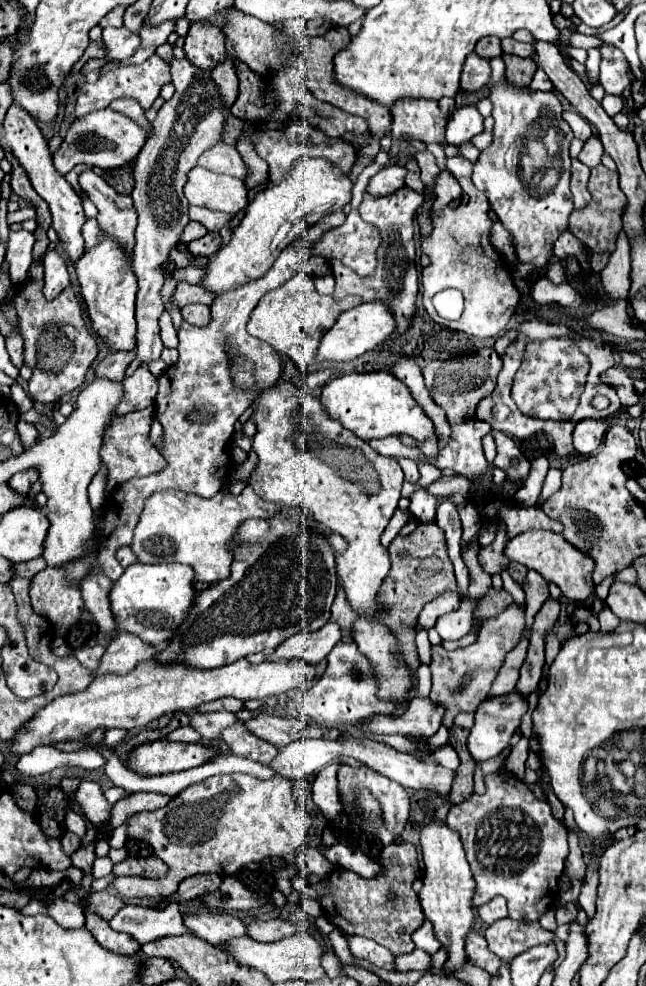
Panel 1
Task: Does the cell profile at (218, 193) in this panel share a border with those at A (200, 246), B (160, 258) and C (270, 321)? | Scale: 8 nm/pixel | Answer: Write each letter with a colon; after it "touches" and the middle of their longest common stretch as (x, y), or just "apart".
A: apart
B: touches (184, 184)
C: apart

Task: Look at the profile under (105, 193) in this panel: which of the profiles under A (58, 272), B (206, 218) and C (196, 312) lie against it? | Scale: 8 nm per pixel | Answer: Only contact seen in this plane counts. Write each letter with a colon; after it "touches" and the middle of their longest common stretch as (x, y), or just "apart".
A: apart
B: apart
C: apart

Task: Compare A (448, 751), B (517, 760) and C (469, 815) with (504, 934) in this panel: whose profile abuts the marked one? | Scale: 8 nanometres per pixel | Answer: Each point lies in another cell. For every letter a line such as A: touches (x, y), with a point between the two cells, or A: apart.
A: apart
B: apart
C: touches (522, 920)

